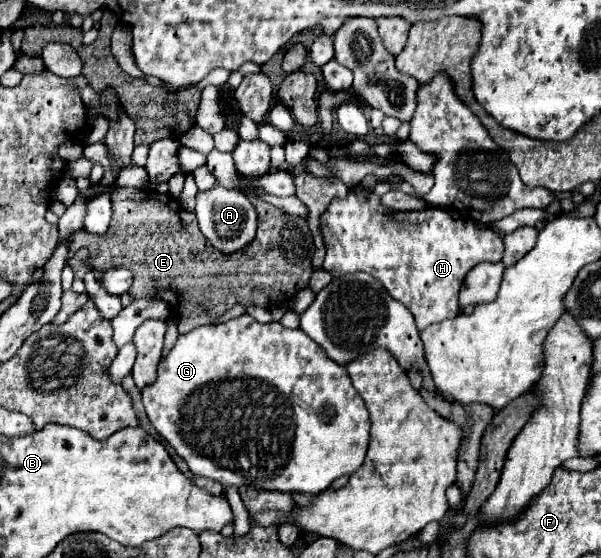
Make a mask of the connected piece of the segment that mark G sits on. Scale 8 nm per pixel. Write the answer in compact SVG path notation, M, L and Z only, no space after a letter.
M249 314L231 318L223 324L197 326L191 332L181 334L177 338L175 346L171 348L171 352L159 360L157 378L155 378L155 382L147 384L147 388L141 390L141 398L143 398L143 406L145 406L145 412L147 412L153 428L161 434L161 438L165 438L175 448L175 452L187 462L189 470L197 476L207 476L207 478L221 482L223 488L253 486L253 488L261 488L261 490L321 494L323 490L329 488L329 484L335 478L355 474L361 468L361 464L367 456L367 448L369 448L369 430L371 430L369 412L365 408L363 398L353 388L345 366L335 364L319 344L315 344L311 338L307 338L303 334L303 330L289 330L279 322L261 324L261 322L255 322Z

